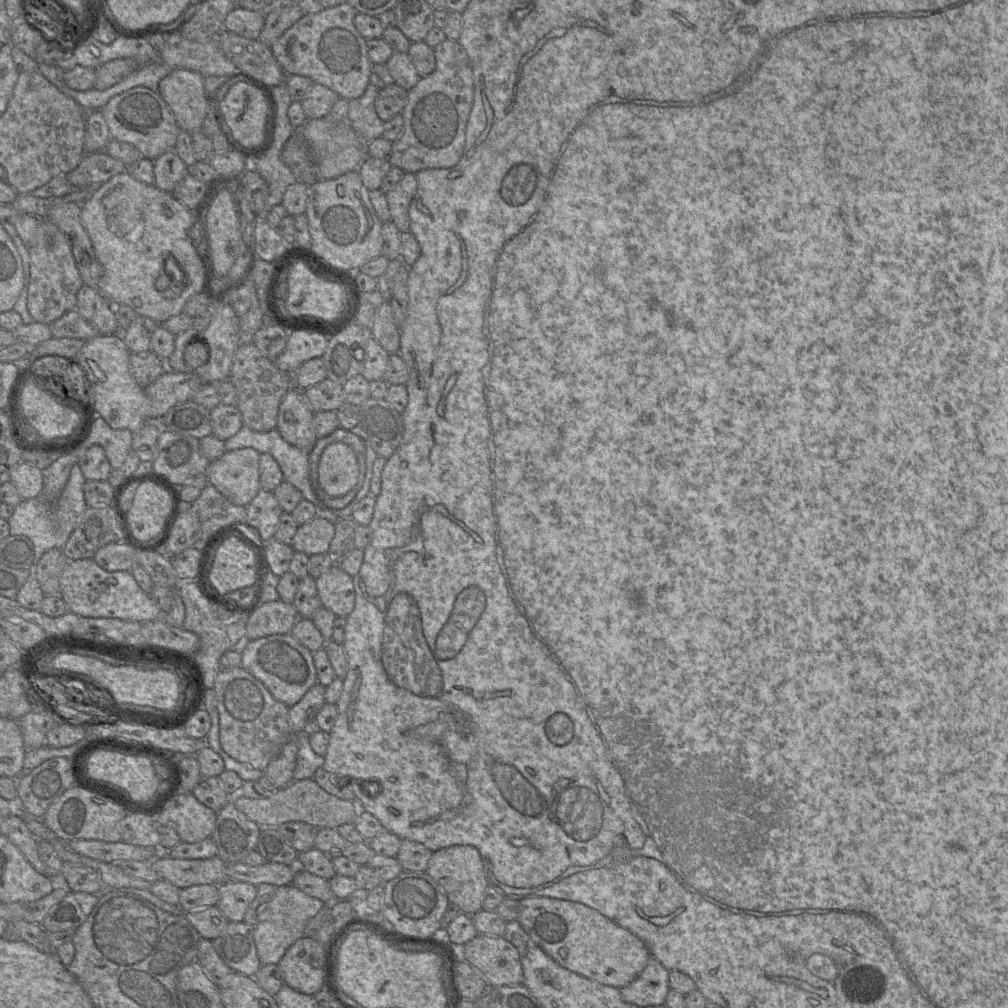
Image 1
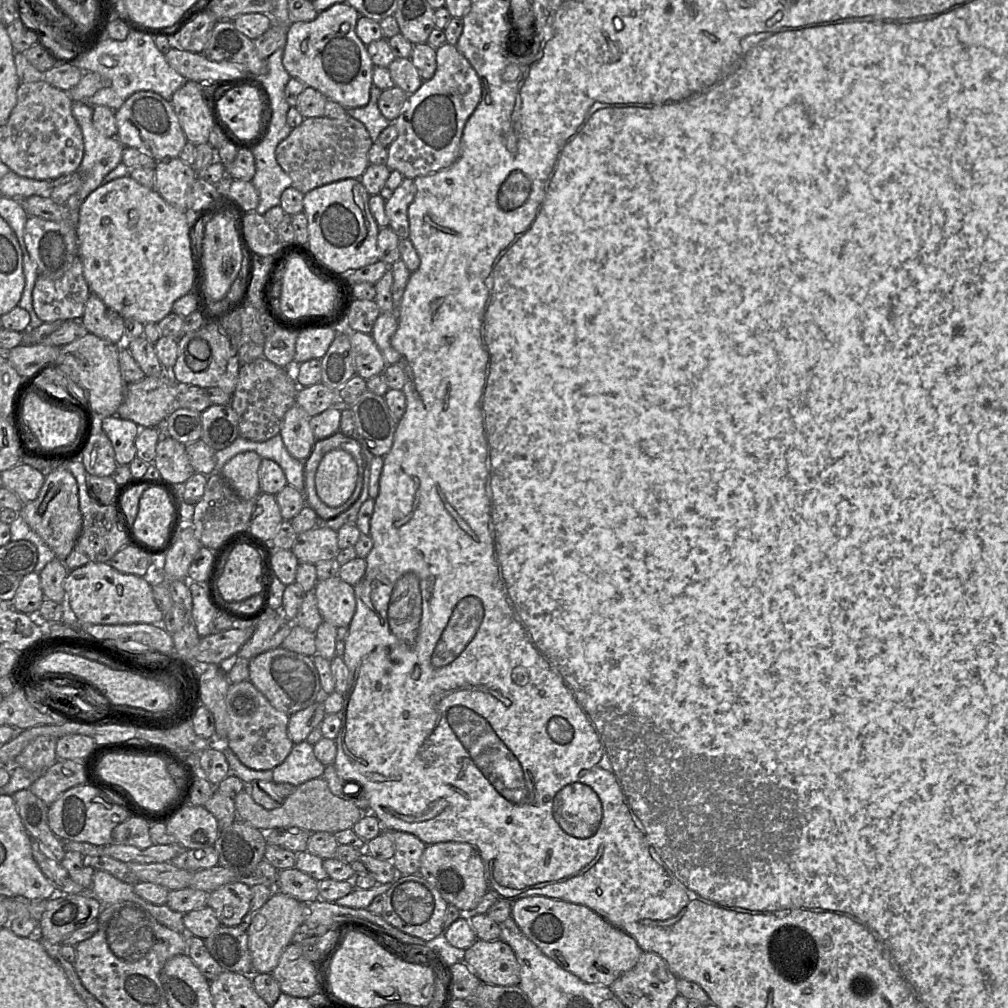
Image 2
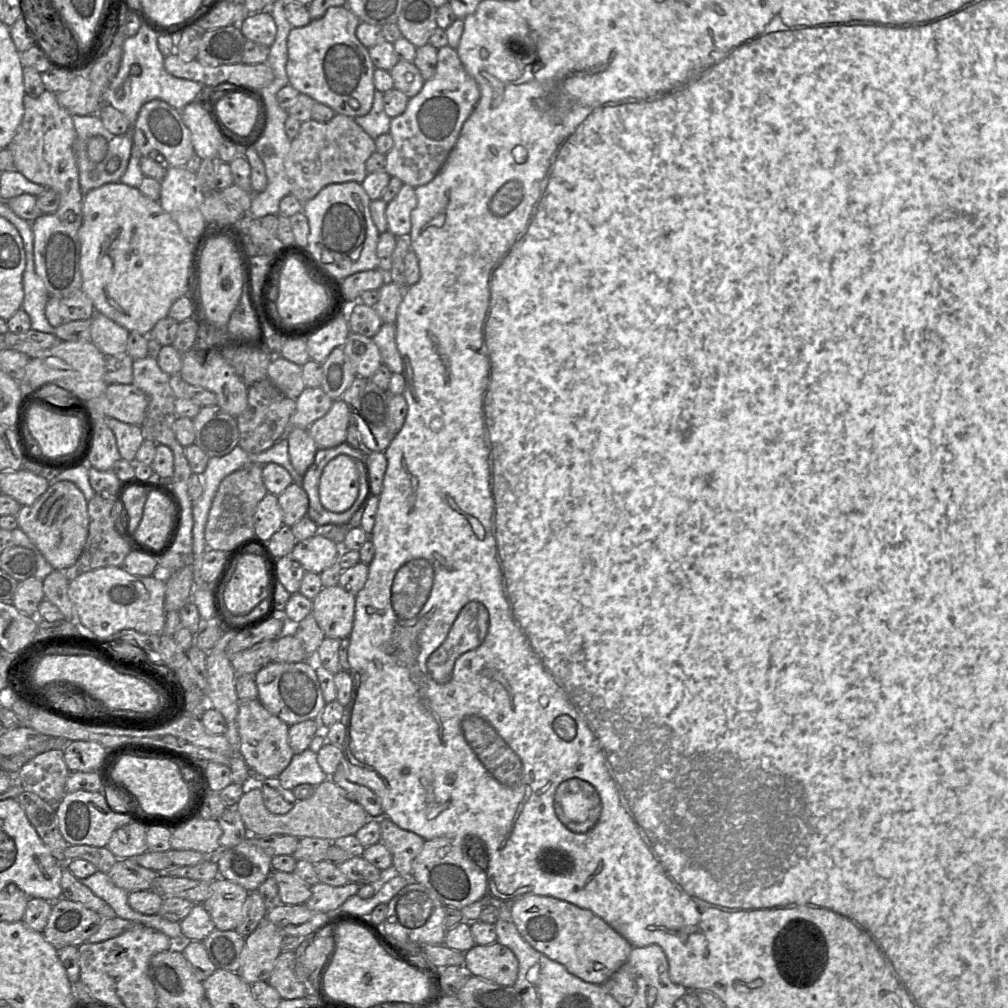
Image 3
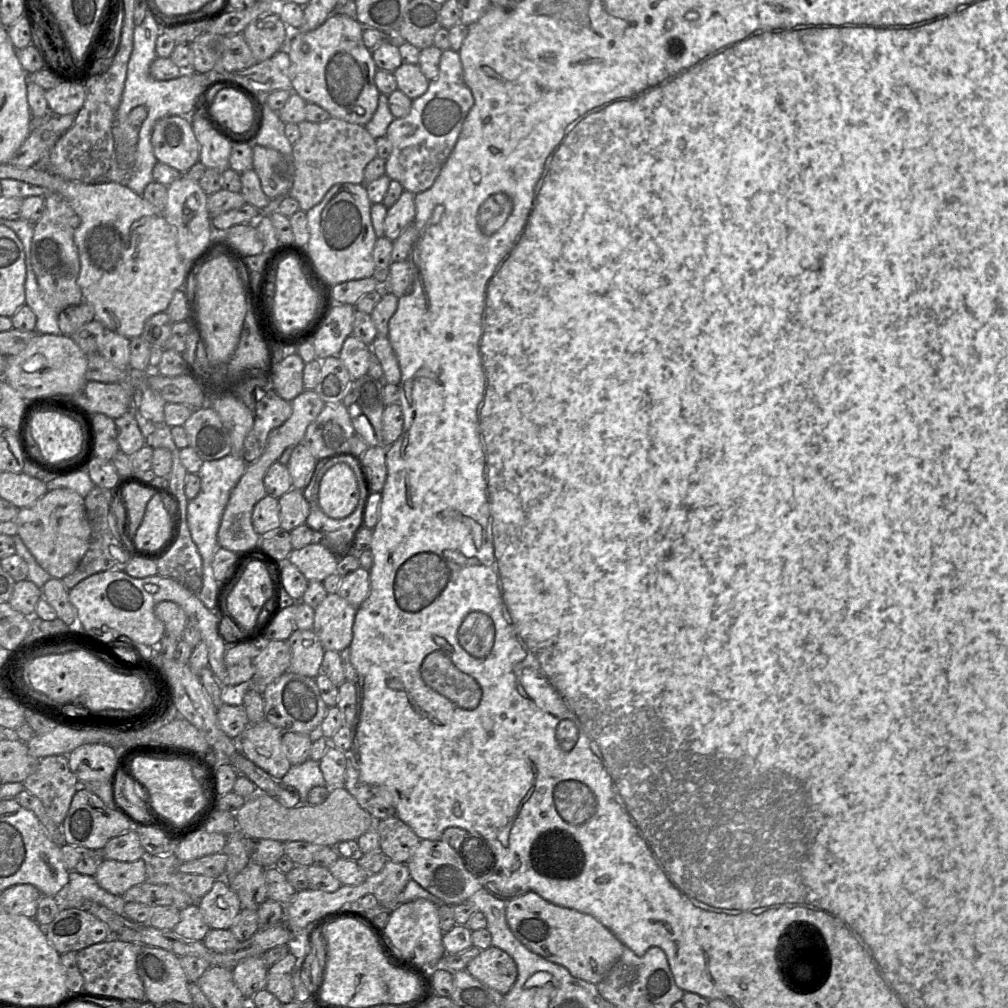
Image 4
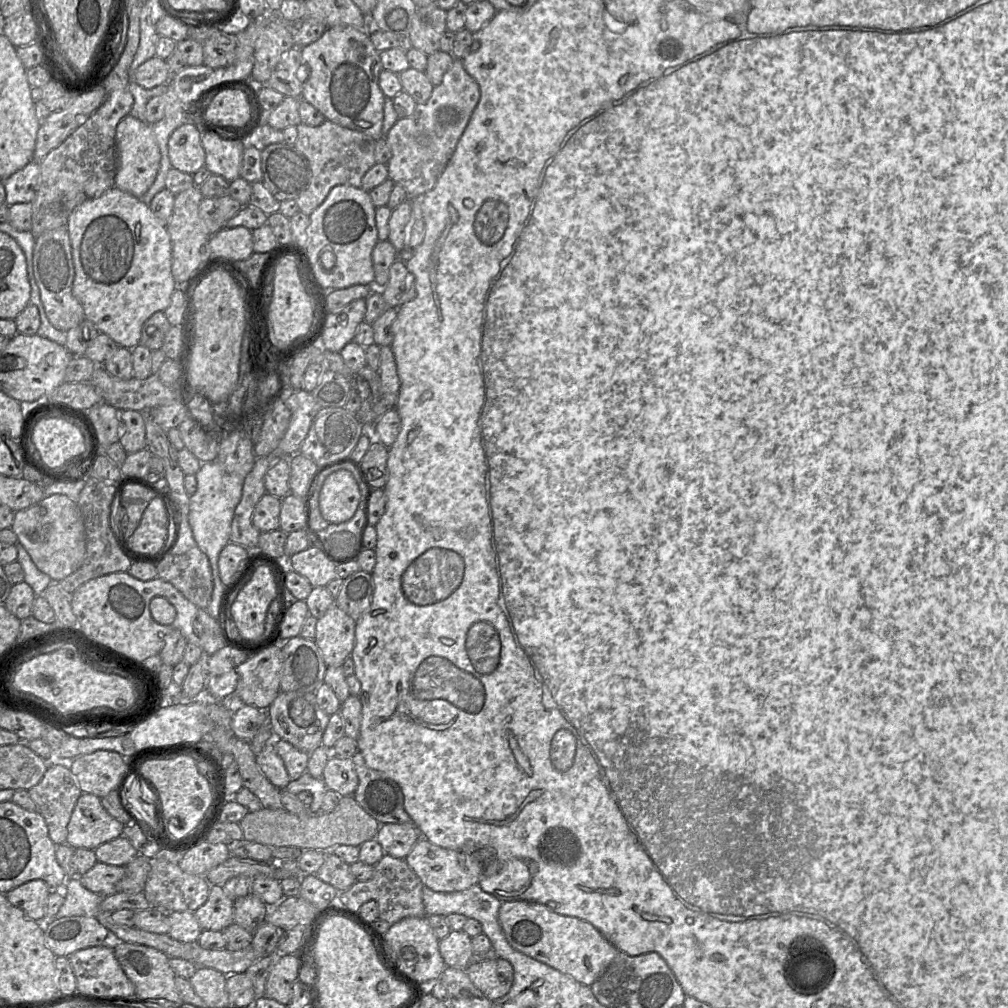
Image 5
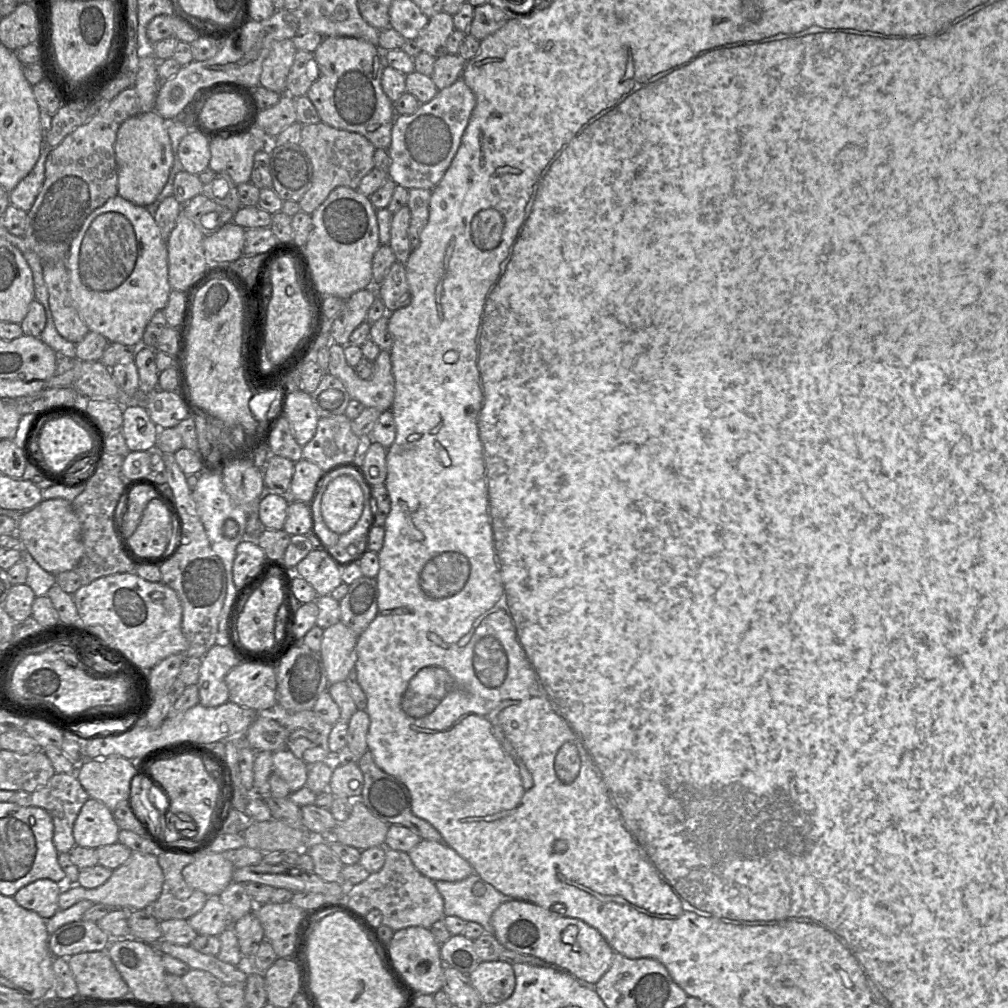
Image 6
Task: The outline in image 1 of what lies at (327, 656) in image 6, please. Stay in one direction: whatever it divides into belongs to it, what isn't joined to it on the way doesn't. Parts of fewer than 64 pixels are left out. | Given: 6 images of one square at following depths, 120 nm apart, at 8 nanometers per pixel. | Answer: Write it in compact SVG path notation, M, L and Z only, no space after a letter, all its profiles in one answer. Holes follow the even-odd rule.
M334 564L316 579L316 588L323 607L337 617L347 618L355 606L353 577Z

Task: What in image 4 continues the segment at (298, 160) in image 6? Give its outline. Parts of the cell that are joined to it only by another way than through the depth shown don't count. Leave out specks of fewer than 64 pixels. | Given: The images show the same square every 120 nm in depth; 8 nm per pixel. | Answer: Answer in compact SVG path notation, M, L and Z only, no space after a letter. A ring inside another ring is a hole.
M257 144L252 149L253 169L266 196L270 199L288 196L294 180L292 155Z

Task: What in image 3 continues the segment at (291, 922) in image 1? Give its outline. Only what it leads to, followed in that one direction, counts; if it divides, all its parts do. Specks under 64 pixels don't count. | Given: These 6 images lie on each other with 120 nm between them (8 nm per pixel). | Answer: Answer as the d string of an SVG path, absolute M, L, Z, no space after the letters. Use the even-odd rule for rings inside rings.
M265 917L245 938L238 975L248 984L268 981L281 953L282 931Z

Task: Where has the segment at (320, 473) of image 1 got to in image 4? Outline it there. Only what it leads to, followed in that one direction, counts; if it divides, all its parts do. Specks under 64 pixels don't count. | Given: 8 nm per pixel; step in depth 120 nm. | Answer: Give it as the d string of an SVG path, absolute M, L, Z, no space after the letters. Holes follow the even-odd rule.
M343 457L321 477L317 488L318 505L328 517L348 517L357 507L360 497L354 470L353 461Z

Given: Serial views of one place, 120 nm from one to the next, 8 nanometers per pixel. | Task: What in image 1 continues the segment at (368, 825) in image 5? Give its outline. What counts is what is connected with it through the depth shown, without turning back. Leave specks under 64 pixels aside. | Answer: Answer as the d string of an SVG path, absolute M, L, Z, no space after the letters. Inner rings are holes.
M312 778L292 781L283 789L265 798L231 797L236 808L260 827L278 827L286 822L305 822L313 827L337 828L353 823L359 812L355 802L340 799L322 789Z

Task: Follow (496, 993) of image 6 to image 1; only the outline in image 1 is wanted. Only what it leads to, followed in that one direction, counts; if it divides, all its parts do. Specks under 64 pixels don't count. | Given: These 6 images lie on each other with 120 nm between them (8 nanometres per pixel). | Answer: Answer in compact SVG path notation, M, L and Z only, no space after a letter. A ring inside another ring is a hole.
M477 934L464 947L465 961L487 980L489 987L524 984L519 952L504 936Z

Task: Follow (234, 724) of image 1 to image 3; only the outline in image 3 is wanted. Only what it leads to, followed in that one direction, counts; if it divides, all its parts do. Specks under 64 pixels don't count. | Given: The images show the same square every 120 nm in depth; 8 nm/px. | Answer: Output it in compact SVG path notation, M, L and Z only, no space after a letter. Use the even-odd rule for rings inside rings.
M238 699L236 722L240 738L239 750L248 768L263 778L278 777L294 756L289 744L289 725L265 709L259 699Z

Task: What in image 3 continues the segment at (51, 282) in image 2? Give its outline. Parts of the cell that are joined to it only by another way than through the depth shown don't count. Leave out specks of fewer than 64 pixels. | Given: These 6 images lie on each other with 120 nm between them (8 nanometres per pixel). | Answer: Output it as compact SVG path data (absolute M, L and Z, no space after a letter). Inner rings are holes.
M82 289L64 298L49 297L45 307L45 315L53 327L74 320L91 319L94 314L93 303Z

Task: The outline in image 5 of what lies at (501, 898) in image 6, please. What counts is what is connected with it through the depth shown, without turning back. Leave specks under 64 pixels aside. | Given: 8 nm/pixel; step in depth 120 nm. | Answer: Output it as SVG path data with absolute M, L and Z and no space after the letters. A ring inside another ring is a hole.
M479 884L452 893L434 892L423 885L422 894L427 917L457 913L478 920L482 924L483 933L492 943L492 949L501 956L503 940L495 928L495 915L499 915L501 900L485 892Z

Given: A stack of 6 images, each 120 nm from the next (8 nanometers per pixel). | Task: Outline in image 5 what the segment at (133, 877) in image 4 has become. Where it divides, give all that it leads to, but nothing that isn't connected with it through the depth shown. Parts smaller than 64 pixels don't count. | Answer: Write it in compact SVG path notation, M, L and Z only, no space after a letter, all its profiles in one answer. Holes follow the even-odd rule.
M98 861L92 869L80 877L80 881L88 890L101 896L109 896L117 892L117 884L125 875L125 870L125 866Z

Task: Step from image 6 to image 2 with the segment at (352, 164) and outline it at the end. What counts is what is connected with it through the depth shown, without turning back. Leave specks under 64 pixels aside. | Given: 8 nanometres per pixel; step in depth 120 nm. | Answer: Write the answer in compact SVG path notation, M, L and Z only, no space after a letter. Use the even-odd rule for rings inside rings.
M347 111L344 117L327 118L325 116L304 118L302 123L293 128L290 134L282 140L275 150L275 157L281 168L292 180L292 187L302 194L314 188L347 178L360 179L370 165L368 151L373 142L369 132L357 119L351 117Z

